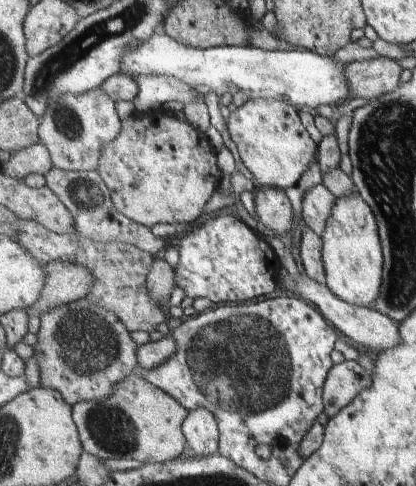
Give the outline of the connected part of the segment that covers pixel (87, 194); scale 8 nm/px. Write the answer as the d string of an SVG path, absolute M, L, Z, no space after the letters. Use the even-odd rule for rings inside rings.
M56 166L52 167L52 170L48 172L45 176L46 178L46 186L50 187L63 202L64 207L68 207L70 212L75 216L75 224L76 234L80 234L80 236L88 237L94 241L102 241L105 243L109 242L121 242L128 243L146 252L152 253L154 256L161 255L168 245L171 244L173 240L177 240L178 236L173 238L162 238L156 237L152 234L152 230L150 227L144 226L143 224L134 222L131 218L124 216L113 203L111 197L111 190L107 187L107 184L104 182L100 173L96 171L65 171L64 169L59 169Z

